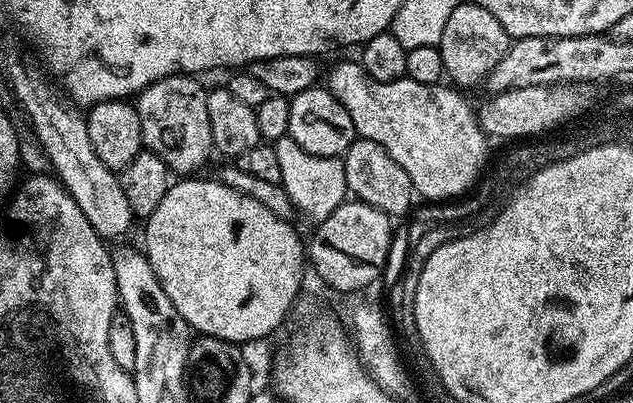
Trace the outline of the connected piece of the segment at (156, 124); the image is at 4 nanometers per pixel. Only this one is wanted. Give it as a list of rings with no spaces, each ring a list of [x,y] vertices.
[[[172,74],[158,82],[151,83],[147,89],[136,95],[135,105],[139,112],[139,128],[144,149],[150,150],[169,165],[170,171],[177,176],[193,176],[209,154],[214,153],[211,140],[211,119],[207,116],[207,96],[209,90],[201,87],[202,79],[192,74]]]

